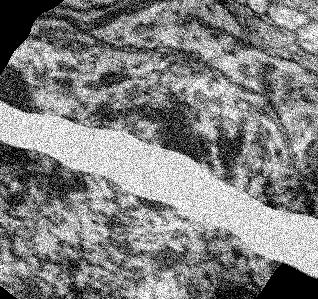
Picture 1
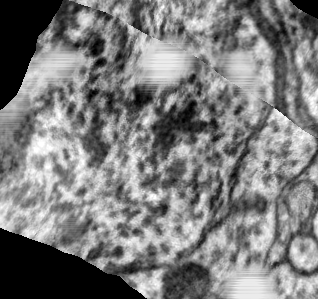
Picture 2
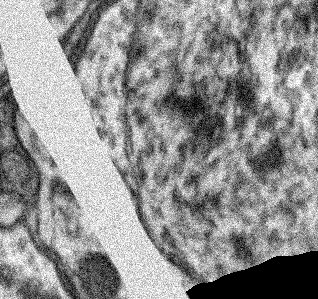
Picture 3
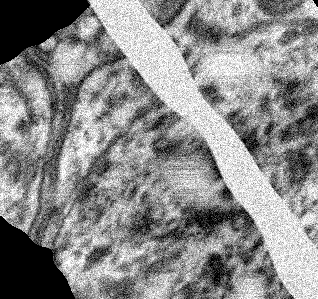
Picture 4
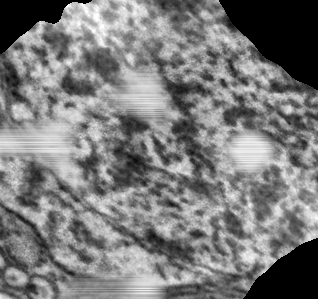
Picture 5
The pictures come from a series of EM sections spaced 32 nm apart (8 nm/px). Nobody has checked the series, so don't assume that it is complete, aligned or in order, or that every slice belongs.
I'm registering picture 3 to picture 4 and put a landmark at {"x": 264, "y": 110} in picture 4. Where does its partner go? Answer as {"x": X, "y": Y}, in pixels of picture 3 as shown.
{"x": 197, "y": 173}

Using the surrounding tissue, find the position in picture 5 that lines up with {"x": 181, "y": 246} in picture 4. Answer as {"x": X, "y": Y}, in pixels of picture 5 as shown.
{"x": 219, "y": 148}

